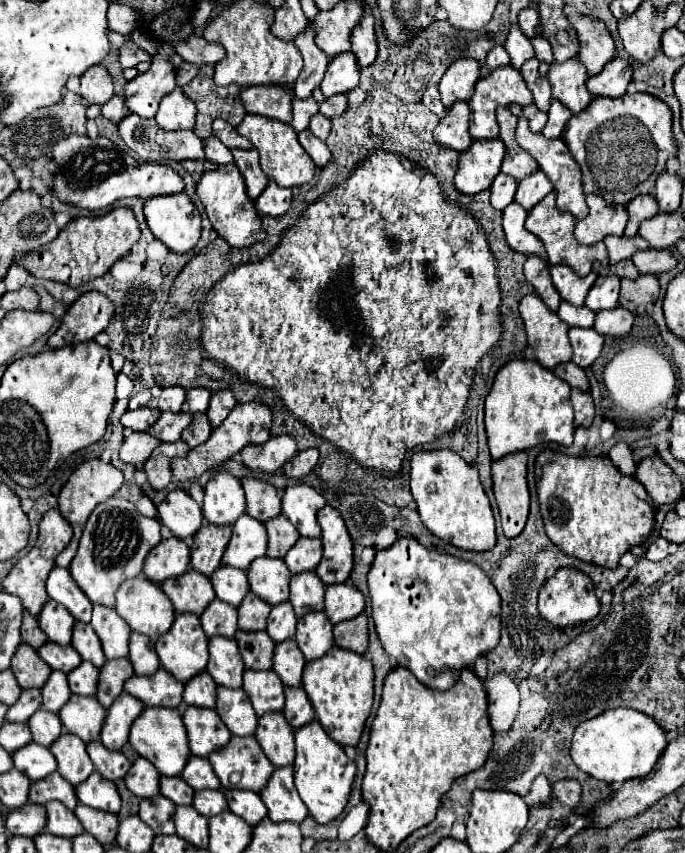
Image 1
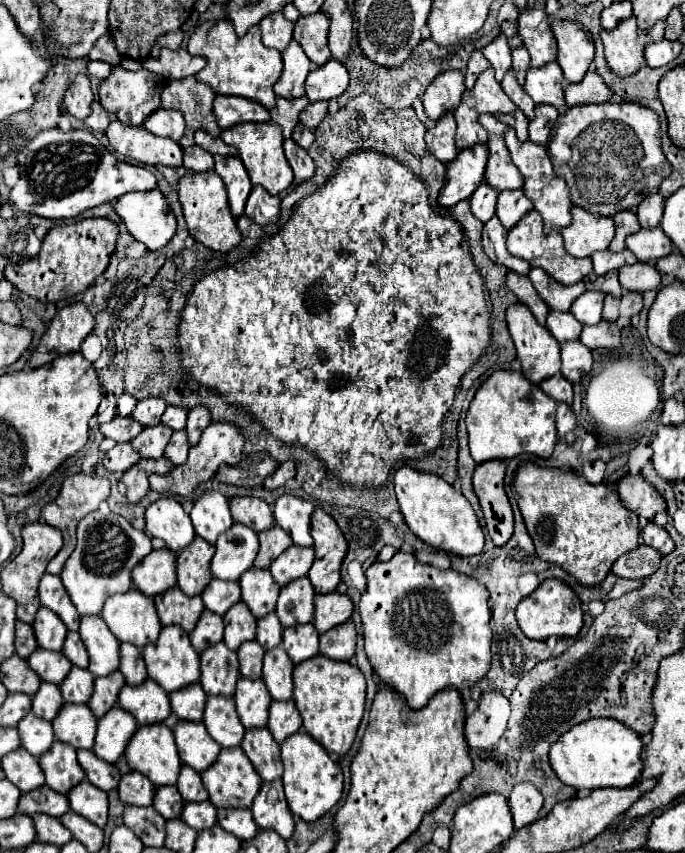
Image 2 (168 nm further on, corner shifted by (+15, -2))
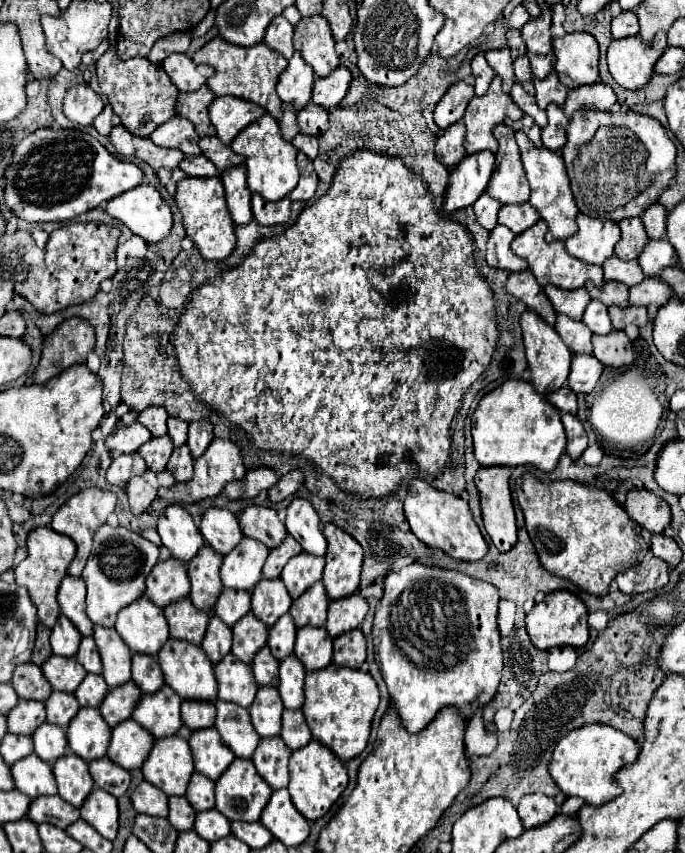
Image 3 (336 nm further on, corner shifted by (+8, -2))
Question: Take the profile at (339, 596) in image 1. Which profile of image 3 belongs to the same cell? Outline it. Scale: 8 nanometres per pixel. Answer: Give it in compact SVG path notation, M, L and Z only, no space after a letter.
M349 595L345 599L337 599L329 603L329 617L325 629L335 639L351 629L359 627L367 615L367 601L361 595Z

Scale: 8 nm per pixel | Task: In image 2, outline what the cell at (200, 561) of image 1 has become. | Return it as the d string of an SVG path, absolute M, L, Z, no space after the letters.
M194 537L194 541L178 553L176 557L178 587L186 595L200 595L208 581L212 579L210 573L212 555L214 545L208 545L202 537Z

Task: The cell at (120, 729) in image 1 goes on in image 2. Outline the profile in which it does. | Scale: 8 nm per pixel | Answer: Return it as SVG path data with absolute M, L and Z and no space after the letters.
M114 705L104 717L98 719L96 741L92 751L100 759L114 763L124 753L124 747L128 739L134 735L136 727L136 719L126 709Z

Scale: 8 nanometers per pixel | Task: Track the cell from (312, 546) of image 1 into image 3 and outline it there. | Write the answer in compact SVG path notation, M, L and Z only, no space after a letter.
M301 553L299 557L293 557L281 573L281 581L285 583L289 595L293 599L297 599L313 583L321 581L323 579L323 565L325 565L323 557L313 557L309 553Z

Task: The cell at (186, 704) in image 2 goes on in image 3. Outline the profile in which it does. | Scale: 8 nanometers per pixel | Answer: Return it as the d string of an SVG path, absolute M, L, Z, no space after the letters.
M183 701L181 717L191 731L209 729L215 723L215 705L207 701Z

